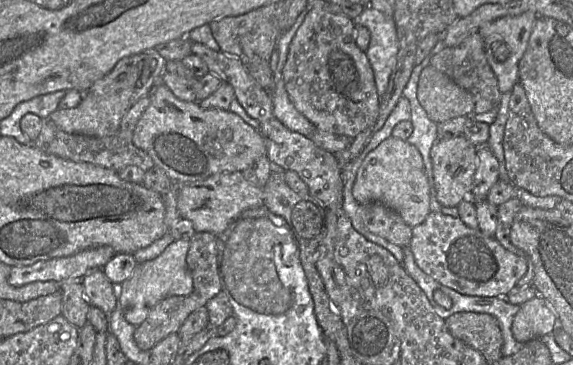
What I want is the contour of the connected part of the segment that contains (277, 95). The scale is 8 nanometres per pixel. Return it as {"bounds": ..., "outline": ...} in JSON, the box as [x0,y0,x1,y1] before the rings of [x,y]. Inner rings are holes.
{"bounds":[271,71,316,138],"outline":[[[281,71],[274,72],[274,90],[271,92],[274,116],[289,130],[312,138],[316,127],[290,101]]]}

